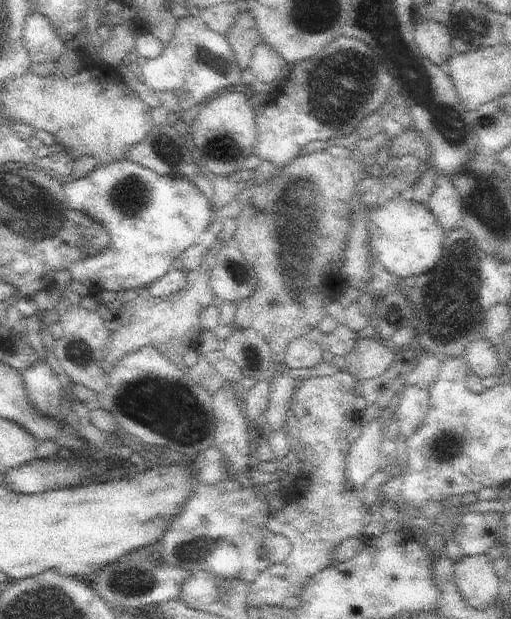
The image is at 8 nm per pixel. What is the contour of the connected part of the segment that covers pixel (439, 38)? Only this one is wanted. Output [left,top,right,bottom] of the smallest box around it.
[414,16,454,68]

